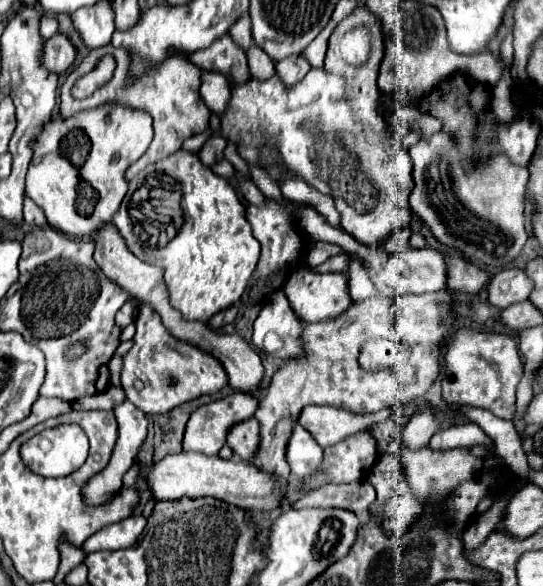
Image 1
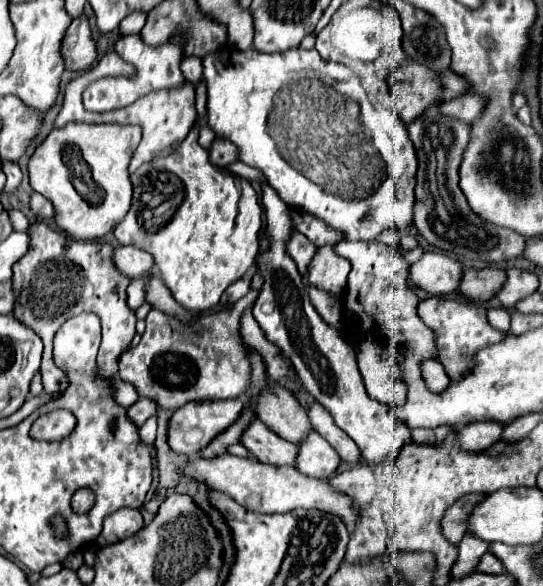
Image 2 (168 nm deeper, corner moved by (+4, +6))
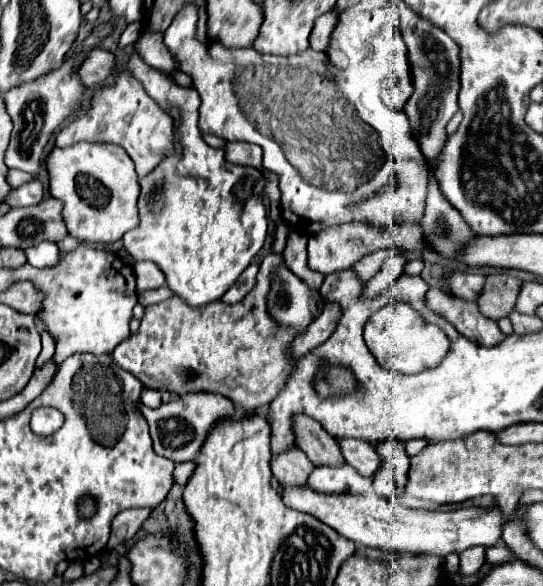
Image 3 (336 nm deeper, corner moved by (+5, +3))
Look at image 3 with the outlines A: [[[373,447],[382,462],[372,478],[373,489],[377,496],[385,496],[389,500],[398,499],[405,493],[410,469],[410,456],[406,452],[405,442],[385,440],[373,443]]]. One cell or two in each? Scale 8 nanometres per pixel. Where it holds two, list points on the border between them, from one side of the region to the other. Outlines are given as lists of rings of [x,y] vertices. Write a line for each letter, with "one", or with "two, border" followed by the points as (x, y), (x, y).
A: one

